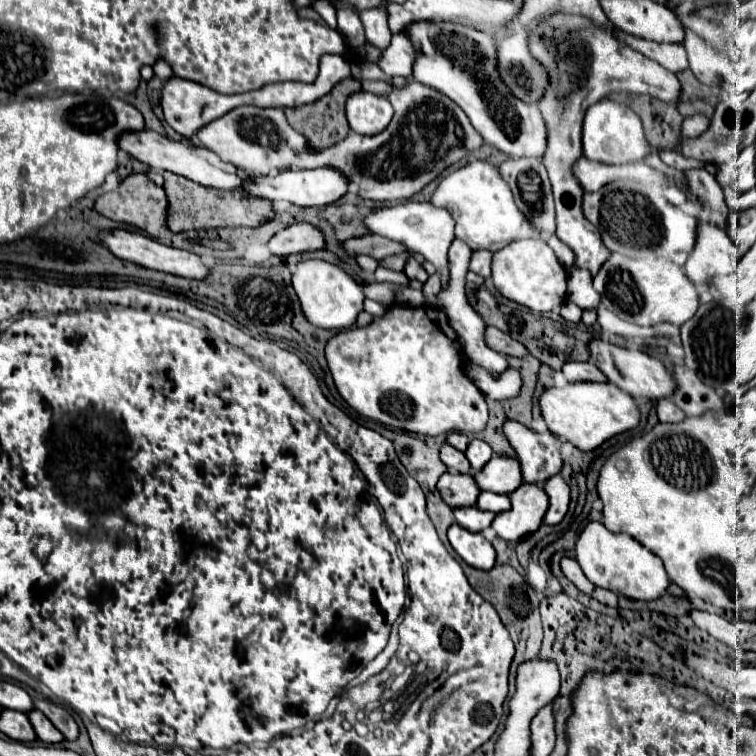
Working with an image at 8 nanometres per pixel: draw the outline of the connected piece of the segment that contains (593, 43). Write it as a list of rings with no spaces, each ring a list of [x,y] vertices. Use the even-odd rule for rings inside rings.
[[[554,13],[540,19],[538,27],[528,35],[528,49],[548,75],[548,87],[538,101],[538,109],[548,129],[548,147],[542,155],[542,163],[554,191],[556,235],[576,253],[576,265],[596,275],[598,267],[610,257],[610,251],[604,245],[600,229],[596,229],[582,213],[584,189],[572,173],[572,165],[582,157],[584,113],[588,105],[620,91],[646,93],[676,103],[680,99],[680,83],[672,71],[634,51],[626,43],[618,43],[610,31],[590,23],[590,19],[582,15]]]

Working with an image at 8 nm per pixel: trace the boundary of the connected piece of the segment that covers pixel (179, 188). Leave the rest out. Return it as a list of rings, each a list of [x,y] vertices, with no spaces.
[[[164,173],[166,179],[164,191],[168,197],[168,213],[166,213],[166,225],[172,233],[190,231],[190,229],[212,229],[212,227],[260,227],[266,221],[270,221],[276,213],[272,207],[272,201],[262,197],[246,195],[242,189],[216,189],[216,187],[204,187],[200,183],[192,183],[190,179],[184,179],[182,175]]]

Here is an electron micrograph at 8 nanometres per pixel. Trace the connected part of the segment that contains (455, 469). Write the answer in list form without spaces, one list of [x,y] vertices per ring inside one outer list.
[[[444,445],[440,449],[440,459],[444,461],[450,473],[470,473],[470,461],[466,459],[466,455],[450,445]]]

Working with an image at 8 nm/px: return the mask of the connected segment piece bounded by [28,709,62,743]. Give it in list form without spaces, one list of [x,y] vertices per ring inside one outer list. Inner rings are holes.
[[[38,709],[28,711],[28,719],[30,719],[36,735],[38,735],[44,743],[60,743],[60,741],[62,741],[62,733],[60,733]]]

